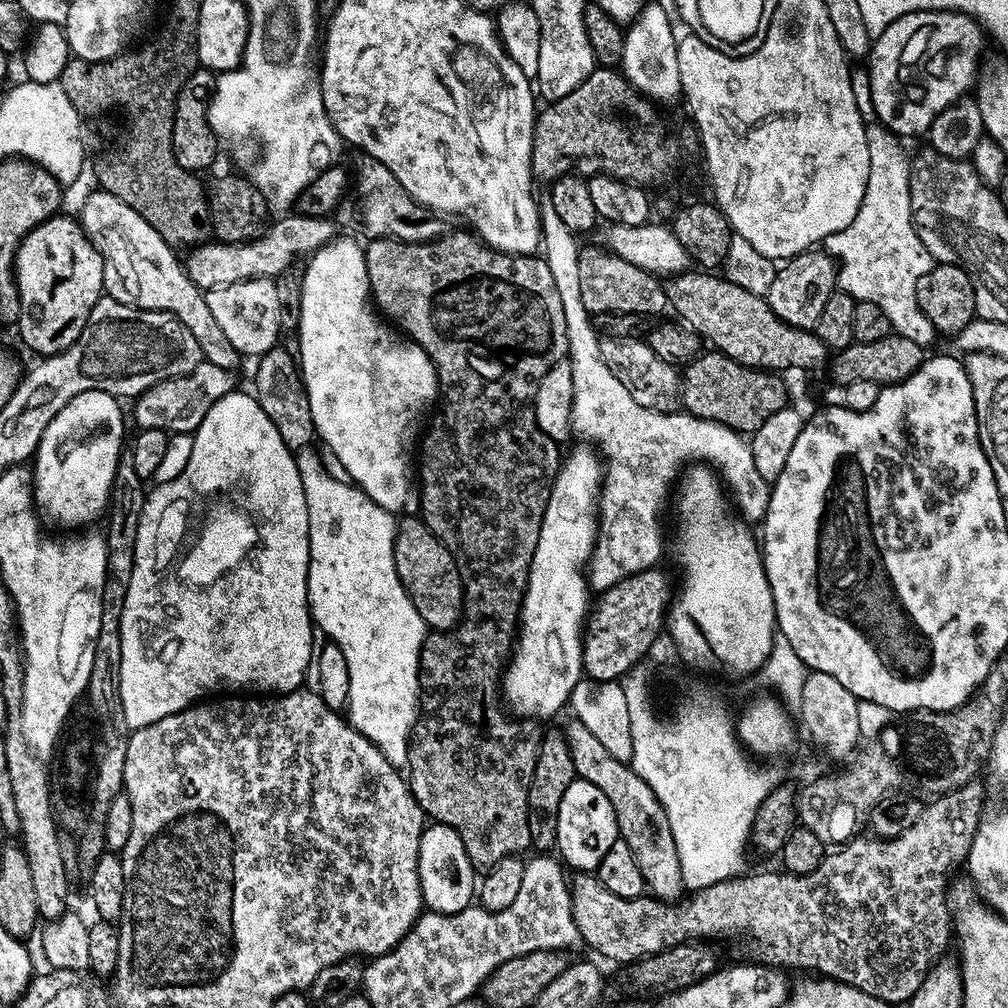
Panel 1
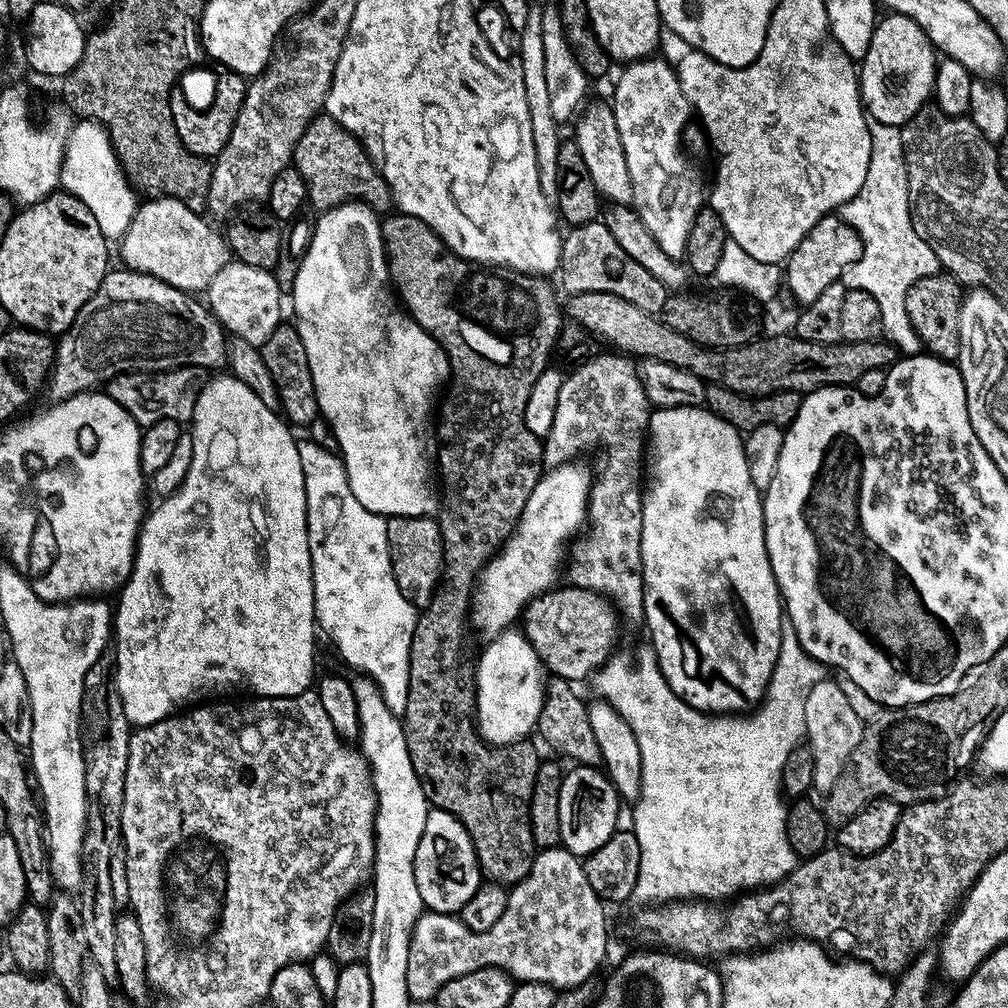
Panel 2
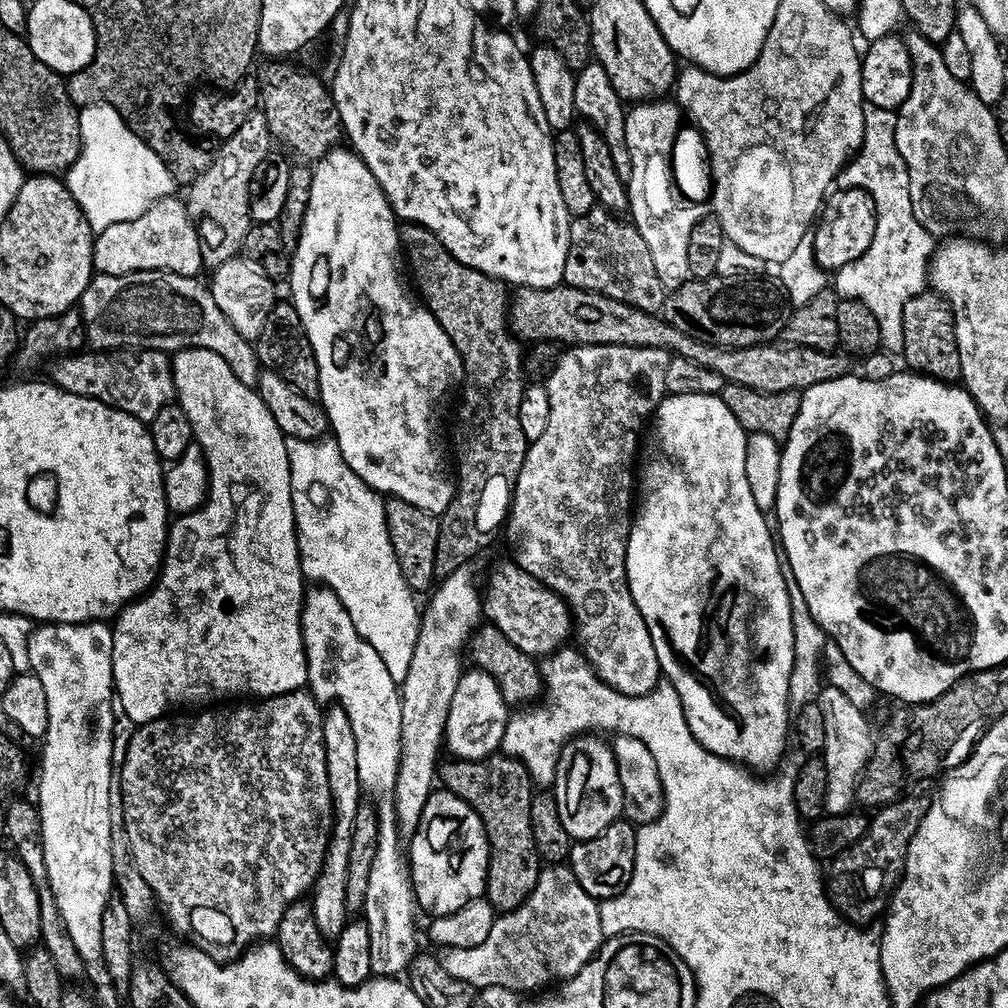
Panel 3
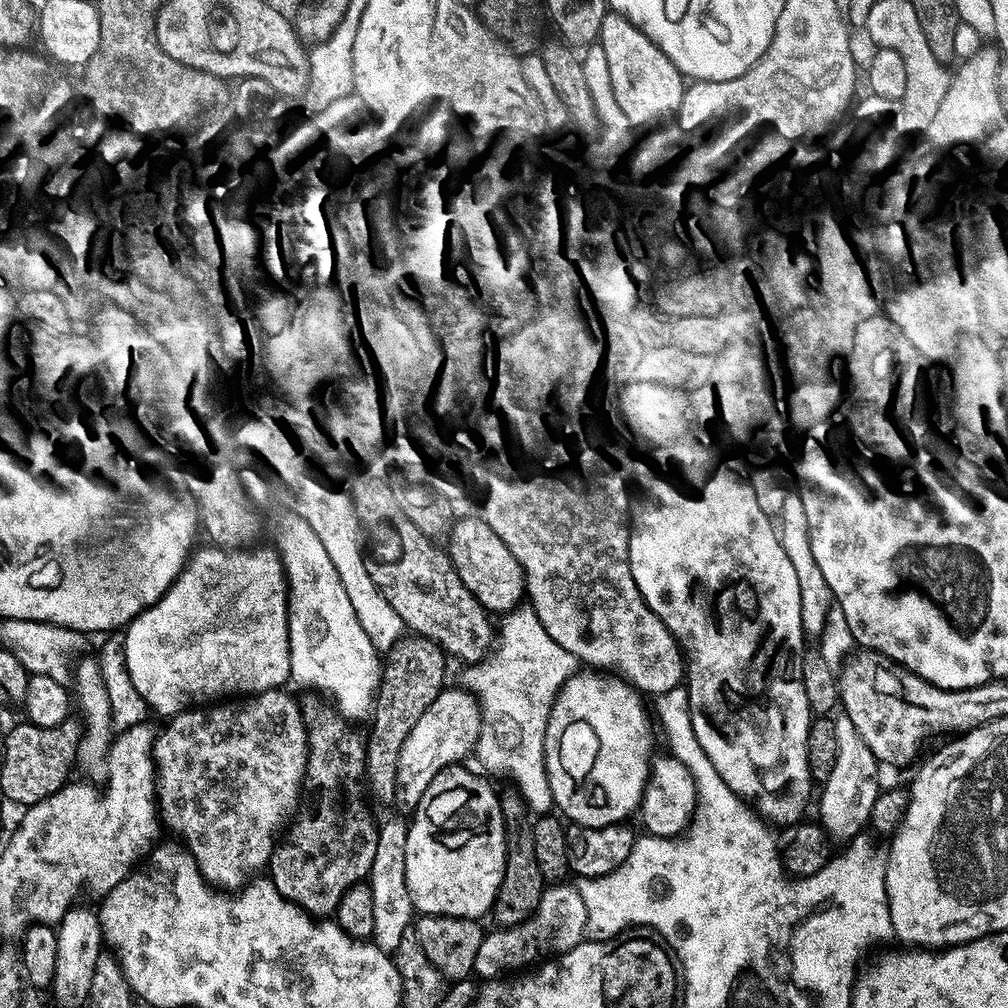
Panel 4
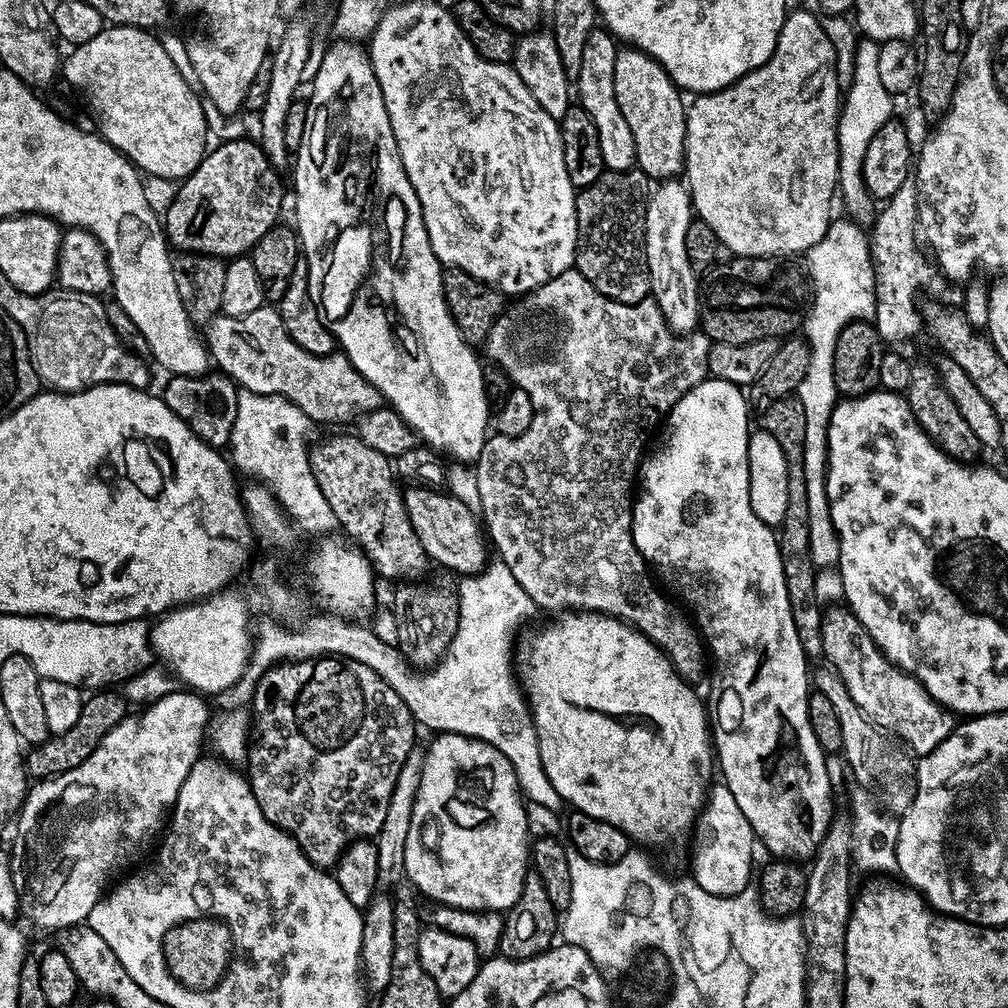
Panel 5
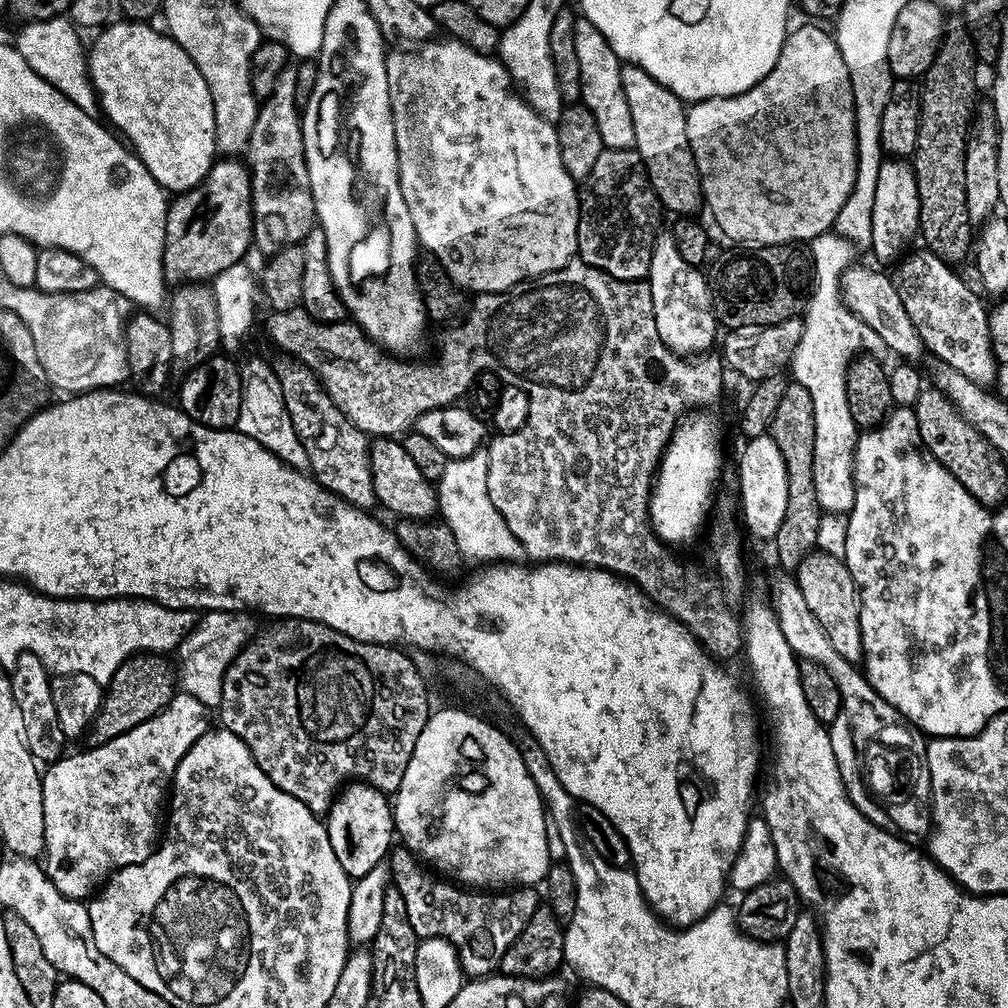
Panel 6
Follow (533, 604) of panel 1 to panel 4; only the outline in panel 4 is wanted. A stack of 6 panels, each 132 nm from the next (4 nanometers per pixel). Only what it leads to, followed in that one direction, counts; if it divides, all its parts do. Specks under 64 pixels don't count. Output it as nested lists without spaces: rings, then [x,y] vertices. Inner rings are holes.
[[[445,687],[426,706],[426,714],[414,722],[414,730],[410,730],[410,738],[406,738],[406,746],[402,746],[402,754],[398,758],[398,774],[396,775],[395,807],[415,809],[422,798],[426,786],[443,768],[459,765],[464,755],[471,753],[476,747],[476,739],[480,733],[480,701],[463,687]]]

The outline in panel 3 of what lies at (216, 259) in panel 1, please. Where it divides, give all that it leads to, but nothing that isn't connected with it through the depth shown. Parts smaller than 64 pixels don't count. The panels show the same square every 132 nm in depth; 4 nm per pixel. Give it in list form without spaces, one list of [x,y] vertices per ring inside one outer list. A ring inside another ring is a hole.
[[[175,195],[162,198],[146,210],[146,214],[138,214],[138,218],[130,218],[130,222],[116,222],[114,226],[106,226],[106,230],[95,233],[92,242],[92,267],[99,274],[130,274],[131,272],[173,272],[183,276],[199,277],[204,263],[202,262],[202,246],[200,235],[188,217],[188,205],[183,199],[176,200]]]

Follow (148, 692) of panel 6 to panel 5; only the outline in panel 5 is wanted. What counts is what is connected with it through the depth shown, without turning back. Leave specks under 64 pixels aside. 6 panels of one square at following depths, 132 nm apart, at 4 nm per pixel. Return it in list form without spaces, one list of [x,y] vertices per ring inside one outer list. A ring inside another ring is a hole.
[[[93,691],[85,699],[82,714],[78,714],[78,722],[74,722],[74,726],[70,726],[70,730],[66,730],[66,734],[49,735],[46,742],[27,749],[26,771],[29,777],[47,778],[62,774],[66,770],[74,770],[74,766],[86,762],[86,758],[90,758],[90,754],[94,754],[94,750],[100,745],[100,739],[106,734],[110,734],[110,730],[114,730],[114,726],[121,724],[130,712],[123,695],[116,693],[115,696],[112,692],[115,691]]]

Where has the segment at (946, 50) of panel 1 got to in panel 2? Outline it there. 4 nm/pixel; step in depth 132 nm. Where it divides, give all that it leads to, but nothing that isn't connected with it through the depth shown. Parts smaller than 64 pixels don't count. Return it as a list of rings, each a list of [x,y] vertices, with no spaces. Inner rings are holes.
[[[888,14],[881,19],[873,30],[870,46],[864,59],[859,61],[858,75],[860,78],[860,99],[868,116],[878,118],[878,122],[886,122],[903,126],[916,117],[920,109],[929,103],[936,87],[936,66],[938,63],[937,49],[933,48],[928,35],[914,22],[905,16]]]

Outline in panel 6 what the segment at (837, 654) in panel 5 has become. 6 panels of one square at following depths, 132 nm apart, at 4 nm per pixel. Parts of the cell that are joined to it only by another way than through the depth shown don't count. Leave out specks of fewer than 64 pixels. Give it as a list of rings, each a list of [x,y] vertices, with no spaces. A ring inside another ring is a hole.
[[[813,550],[796,567],[794,577],[802,590],[802,598],[806,598],[806,606],[810,606],[814,618],[818,618],[818,626],[826,630],[826,638],[830,638],[834,650],[838,650],[838,654],[842,654],[842,658],[846,658],[851,664],[859,665],[864,659],[860,629],[860,593],[856,591],[854,578],[843,560]]]

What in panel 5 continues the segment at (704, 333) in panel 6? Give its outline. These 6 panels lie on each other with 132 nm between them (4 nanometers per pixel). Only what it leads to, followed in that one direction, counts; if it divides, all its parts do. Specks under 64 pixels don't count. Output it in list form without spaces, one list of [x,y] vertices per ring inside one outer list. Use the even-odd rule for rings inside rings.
[[[673,178],[657,183],[651,189],[648,197],[648,209],[644,215],[644,249],[648,259],[650,282],[652,283],[650,296],[656,300],[672,331],[677,334],[687,334],[697,331],[700,324],[702,292],[698,287],[698,274],[690,266],[690,258],[686,258],[686,230],[694,219],[694,209],[689,189],[687,187],[684,189],[679,184],[680,182],[679,179]]]

